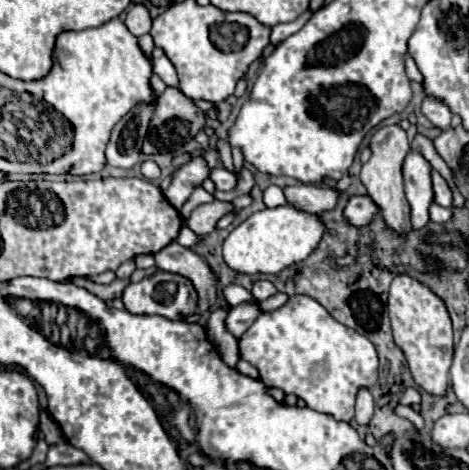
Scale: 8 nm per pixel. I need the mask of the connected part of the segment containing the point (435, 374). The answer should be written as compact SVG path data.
M395 276L389 290L389 320L395 344L403 350L415 382L435 396L445 394L453 360L453 328L445 304L417 280Z

